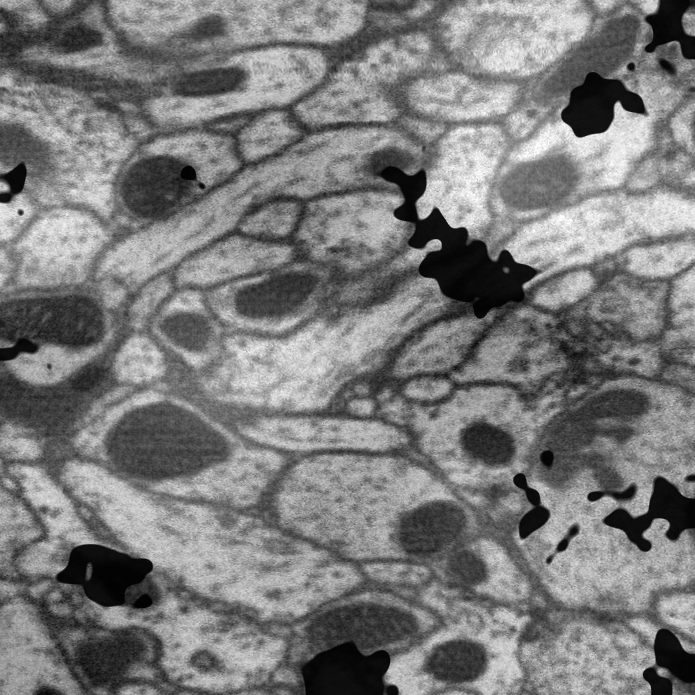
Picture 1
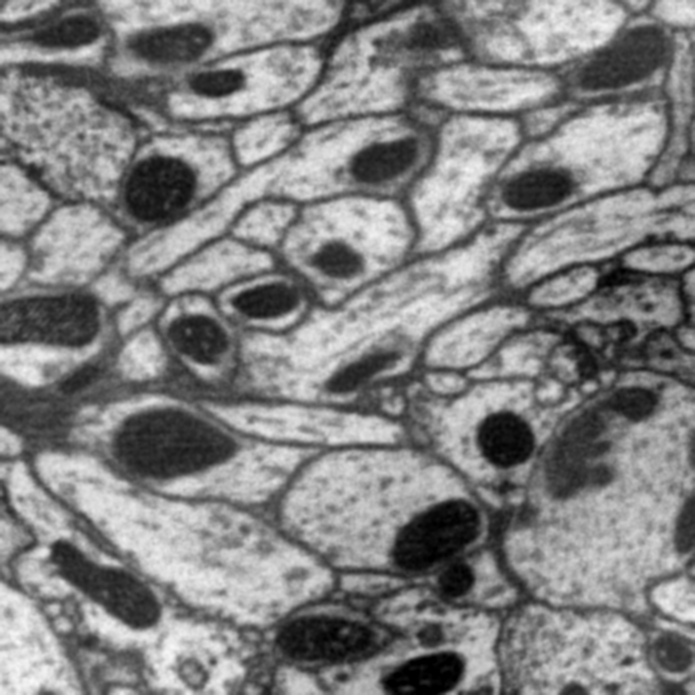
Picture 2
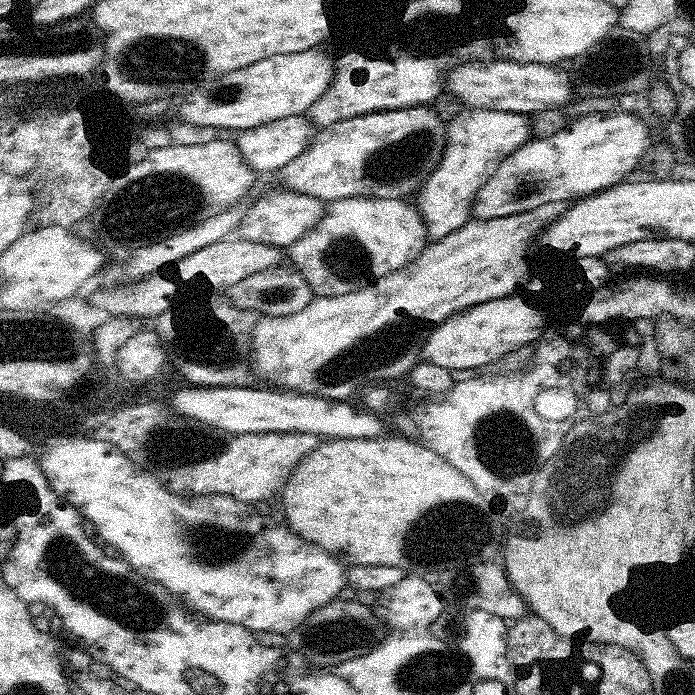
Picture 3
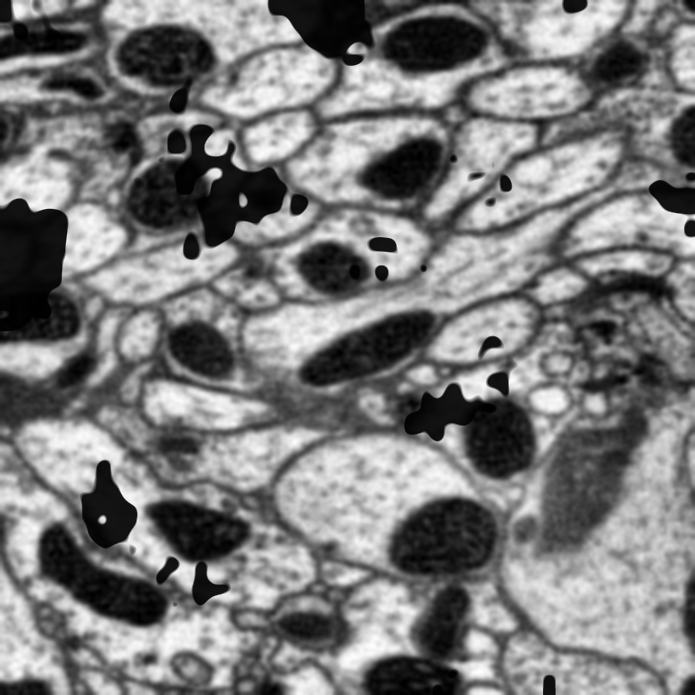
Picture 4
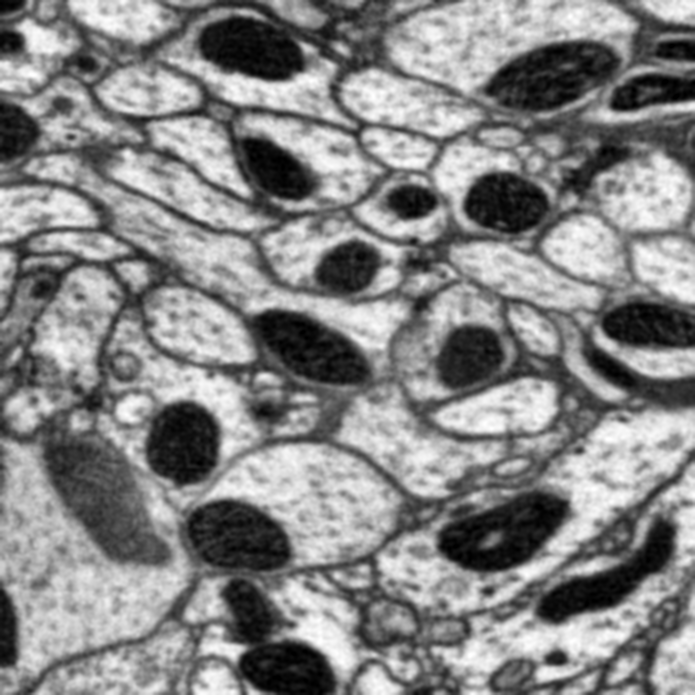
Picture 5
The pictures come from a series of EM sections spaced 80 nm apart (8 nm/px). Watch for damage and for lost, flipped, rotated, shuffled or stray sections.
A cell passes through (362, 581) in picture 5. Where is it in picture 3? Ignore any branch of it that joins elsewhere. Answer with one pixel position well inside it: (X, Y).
(363, 578)

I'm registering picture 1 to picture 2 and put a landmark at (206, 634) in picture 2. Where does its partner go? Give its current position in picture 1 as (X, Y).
(224, 624)

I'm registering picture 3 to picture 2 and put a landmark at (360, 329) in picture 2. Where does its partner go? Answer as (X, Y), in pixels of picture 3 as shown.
(359, 324)

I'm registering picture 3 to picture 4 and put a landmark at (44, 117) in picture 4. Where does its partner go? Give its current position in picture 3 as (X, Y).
(18, 128)

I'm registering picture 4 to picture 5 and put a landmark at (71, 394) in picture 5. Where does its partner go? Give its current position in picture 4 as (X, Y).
(609, 388)

